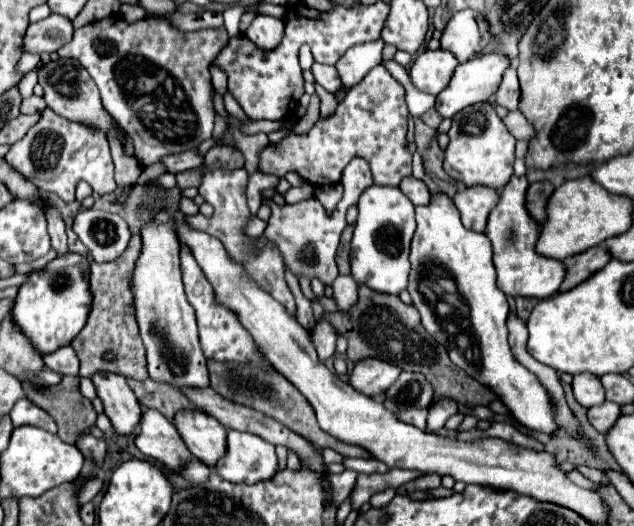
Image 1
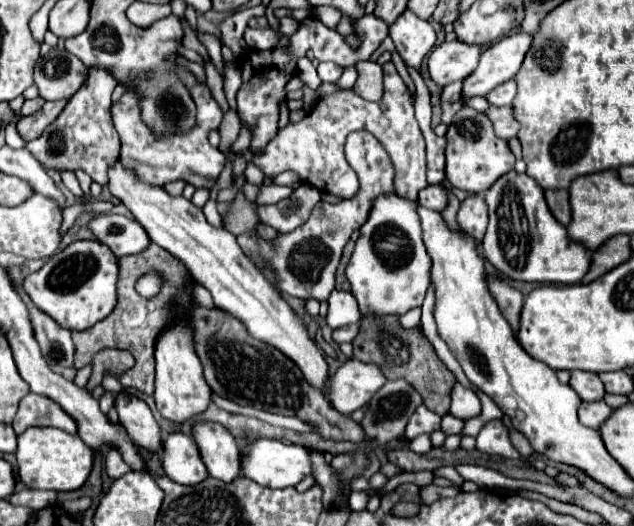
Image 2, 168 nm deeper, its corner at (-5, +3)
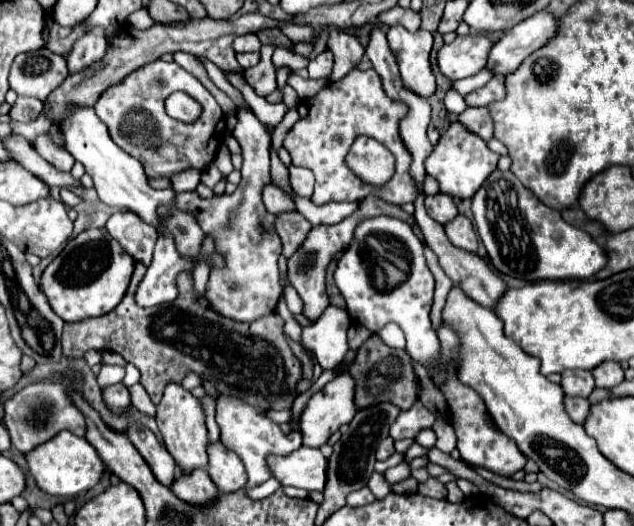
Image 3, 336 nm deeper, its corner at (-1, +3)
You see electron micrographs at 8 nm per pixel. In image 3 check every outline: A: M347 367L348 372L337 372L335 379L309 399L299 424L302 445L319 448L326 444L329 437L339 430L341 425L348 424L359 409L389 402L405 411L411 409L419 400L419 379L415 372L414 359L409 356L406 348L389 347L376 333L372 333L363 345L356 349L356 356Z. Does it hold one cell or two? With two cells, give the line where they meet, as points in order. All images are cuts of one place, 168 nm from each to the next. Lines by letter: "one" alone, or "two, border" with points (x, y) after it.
A: two, border (347, 372), (355, 382), (354, 402), (357, 410)

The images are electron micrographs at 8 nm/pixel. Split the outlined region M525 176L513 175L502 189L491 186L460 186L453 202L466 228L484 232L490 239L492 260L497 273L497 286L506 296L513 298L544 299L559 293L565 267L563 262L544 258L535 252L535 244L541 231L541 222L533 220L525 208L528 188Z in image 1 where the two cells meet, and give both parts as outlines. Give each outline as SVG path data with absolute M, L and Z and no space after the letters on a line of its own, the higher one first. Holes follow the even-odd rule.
M513 175L500 189L501 200L490 212L484 234L490 239L492 260L497 273L497 286L506 296L513 298L544 299L559 293L565 267L563 262L544 258L535 252L535 244L541 231L541 222L533 220L525 208L525 194L528 188L525 176Z
M460 186L453 202L466 228L482 232L487 226L490 212L500 202L500 189L491 186Z

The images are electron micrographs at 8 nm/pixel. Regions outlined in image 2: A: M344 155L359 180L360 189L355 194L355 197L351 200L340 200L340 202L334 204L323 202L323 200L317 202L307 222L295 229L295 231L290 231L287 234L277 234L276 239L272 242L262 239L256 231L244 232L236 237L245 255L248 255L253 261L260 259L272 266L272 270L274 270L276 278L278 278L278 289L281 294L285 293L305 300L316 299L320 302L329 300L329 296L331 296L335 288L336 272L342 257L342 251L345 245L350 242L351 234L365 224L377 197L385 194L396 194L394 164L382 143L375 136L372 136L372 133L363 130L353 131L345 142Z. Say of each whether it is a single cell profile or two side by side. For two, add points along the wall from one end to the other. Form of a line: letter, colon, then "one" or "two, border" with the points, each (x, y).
A: one

